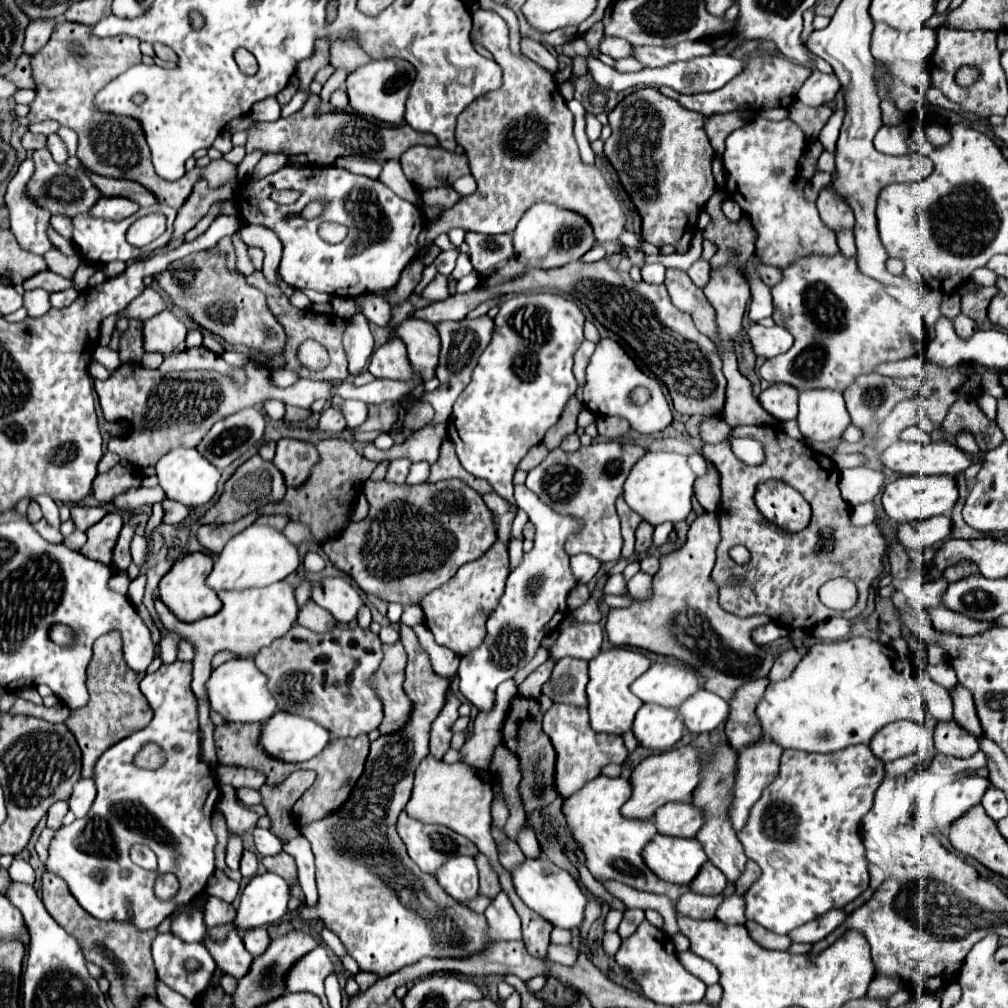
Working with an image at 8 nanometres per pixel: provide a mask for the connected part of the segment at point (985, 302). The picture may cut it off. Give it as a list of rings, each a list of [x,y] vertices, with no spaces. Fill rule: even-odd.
[[[980,287],[978,291],[966,291],[960,289],[962,295],[962,313],[968,315],[978,323],[980,329],[992,329],[994,325],[986,317],[986,309],[992,301],[992,297],[998,293],[996,287]]]

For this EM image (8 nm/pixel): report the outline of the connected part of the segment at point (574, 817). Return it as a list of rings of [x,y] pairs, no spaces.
[[[600,775],[598,779],[586,783],[578,793],[566,799],[564,813],[570,823],[570,829],[574,833],[574,839],[582,845],[586,853],[586,867],[590,869],[592,877],[600,883],[604,881],[620,881],[624,885],[630,885],[638,891],[666,895],[676,905],[682,893],[690,891],[690,885],[674,885],[666,883],[664,879],[658,879],[650,869],[646,869],[646,863],[642,859],[642,851],[650,839],[658,835],[654,821],[650,819],[628,819],[620,813],[620,807],[630,799],[632,785],[628,779],[612,779],[606,775]]]

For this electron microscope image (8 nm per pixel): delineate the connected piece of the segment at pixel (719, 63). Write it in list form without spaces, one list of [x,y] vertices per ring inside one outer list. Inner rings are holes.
[[[706,55],[706,57],[698,57],[698,59],[690,59],[690,61],[680,61],[680,63],[672,63],[666,65],[662,69],[650,69],[650,71],[640,71],[640,77],[644,81],[644,85],[668,85],[678,93],[684,95],[694,95],[694,93],[706,93],[706,91],[716,91],[720,87],[724,87],[728,81],[732,81],[734,77],[738,77],[742,71],[746,69],[746,61],[736,59],[732,55]]]

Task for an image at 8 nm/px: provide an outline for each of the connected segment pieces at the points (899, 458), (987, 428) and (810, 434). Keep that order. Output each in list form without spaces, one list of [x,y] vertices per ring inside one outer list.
[[[898,441],[882,453],[882,463],[884,463],[884,467],[898,471],[902,475],[958,475],[974,463],[982,465],[984,457],[982,457],[982,453],[968,453],[968,451],[960,449],[956,443],[948,443],[948,441],[934,441],[928,445]]]
[[[960,399],[954,403],[942,421],[942,427],[950,435],[958,435],[960,431],[968,431],[974,435],[976,445],[986,453],[992,451],[994,447],[1004,443],[1004,433],[1002,429],[990,421],[978,407],[976,399]]]
[[[806,389],[800,391],[798,399],[798,425],[808,441],[830,441],[842,437],[842,431],[850,425],[850,415],[844,407],[844,397],[840,391],[834,389]]]

